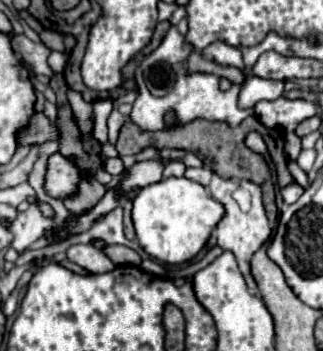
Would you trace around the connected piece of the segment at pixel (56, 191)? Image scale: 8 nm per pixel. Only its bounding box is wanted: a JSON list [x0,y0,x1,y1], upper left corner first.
[44,153,82,199]

